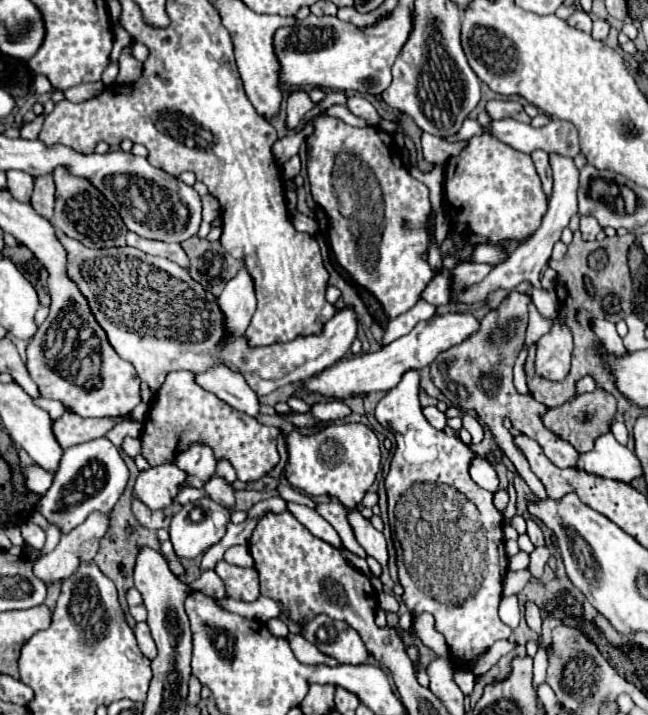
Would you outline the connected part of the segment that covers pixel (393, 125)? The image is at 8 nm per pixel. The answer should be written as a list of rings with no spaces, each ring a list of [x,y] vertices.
[[[351,96],[351,98],[347,100],[347,108],[349,108],[349,110],[355,114],[355,116],[363,118],[363,120],[365,120],[369,126],[381,128],[381,130],[385,130],[385,132],[389,132],[389,134],[397,132],[397,122],[381,118],[381,116],[379,116],[379,112],[375,110],[375,106],[373,106],[371,102],[367,102],[365,98]]]

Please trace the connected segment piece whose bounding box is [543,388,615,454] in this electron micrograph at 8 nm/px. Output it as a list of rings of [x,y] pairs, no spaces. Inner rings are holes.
[[[597,388],[595,392],[581,394],[559,408],[549,408],[543,416],[543,424],[549,432],[557,434],[559,438],[565,438],[581,454],[581,452],[593,450],[593,442],[597,440],[597,434],[603,434],[605,430],[609,430],[613,418],[615,418],[615,398],[605,390]],[[585,416],[589,418],[589,422],[583,422]]]

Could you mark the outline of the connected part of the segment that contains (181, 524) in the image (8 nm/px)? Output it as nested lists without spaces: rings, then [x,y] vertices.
[[[209,496],[189,502],[171,518],[169,536],[179,558],[195,558],[225,536],[229,510]]]

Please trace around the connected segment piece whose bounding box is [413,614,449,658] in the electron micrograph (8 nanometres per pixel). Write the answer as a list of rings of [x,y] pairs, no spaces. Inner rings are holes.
[[[417,614],[413,622],[413,630],[421,638],[421,642],[429,646],[437,656],[443,656],[443,658],[449,656],[449,646],[445,646],[443,634],[435,630],[435,618],[431,614]]]

